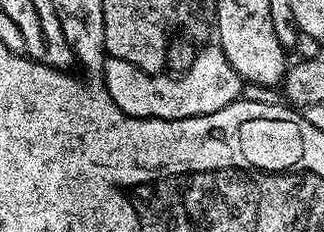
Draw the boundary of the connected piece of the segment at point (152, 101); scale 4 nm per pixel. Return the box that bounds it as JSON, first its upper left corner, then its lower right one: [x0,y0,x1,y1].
[102,46,242,120]

